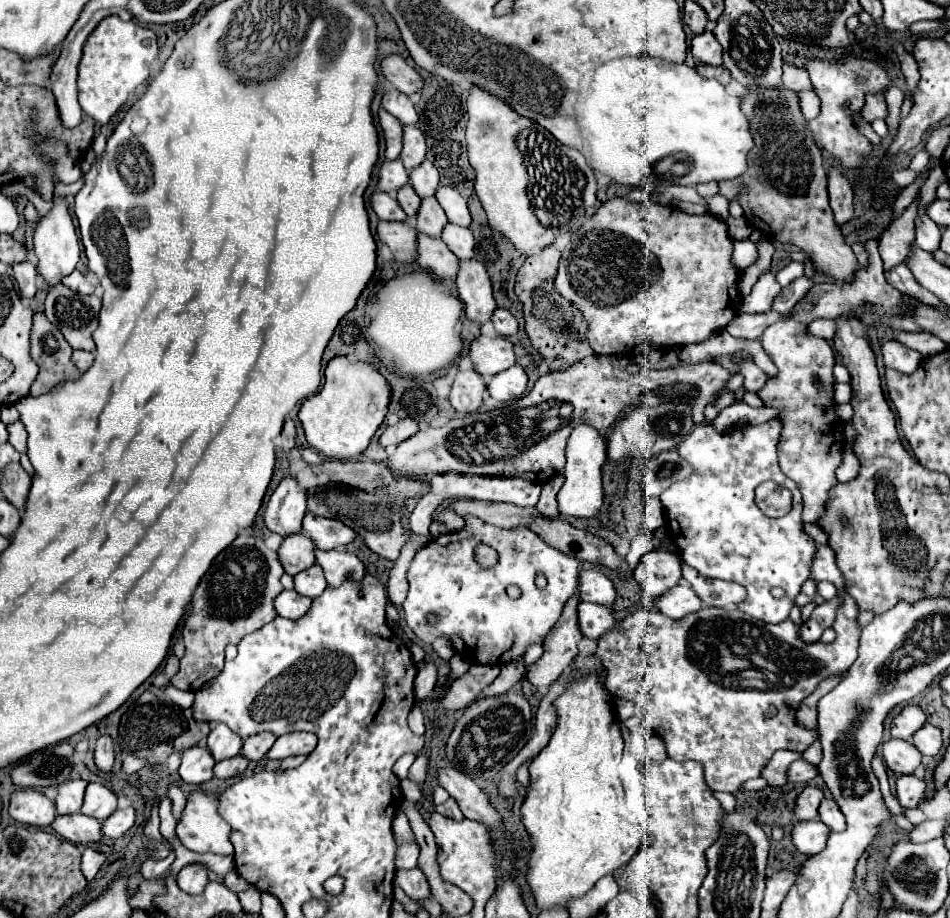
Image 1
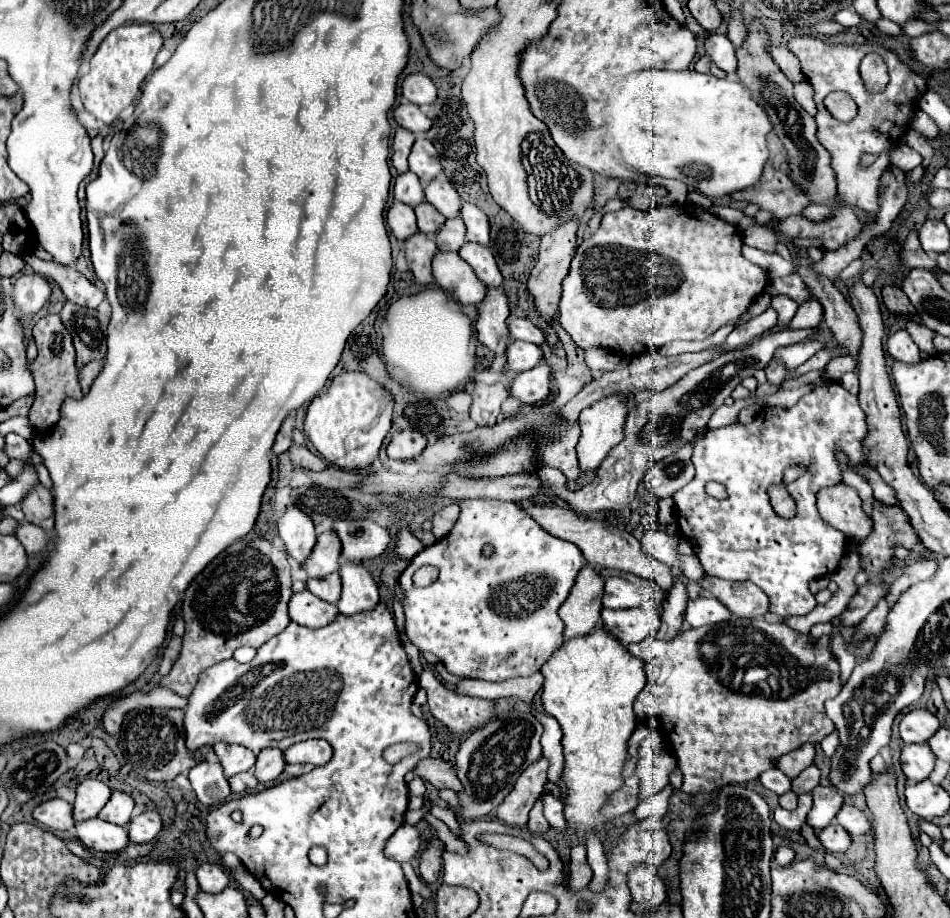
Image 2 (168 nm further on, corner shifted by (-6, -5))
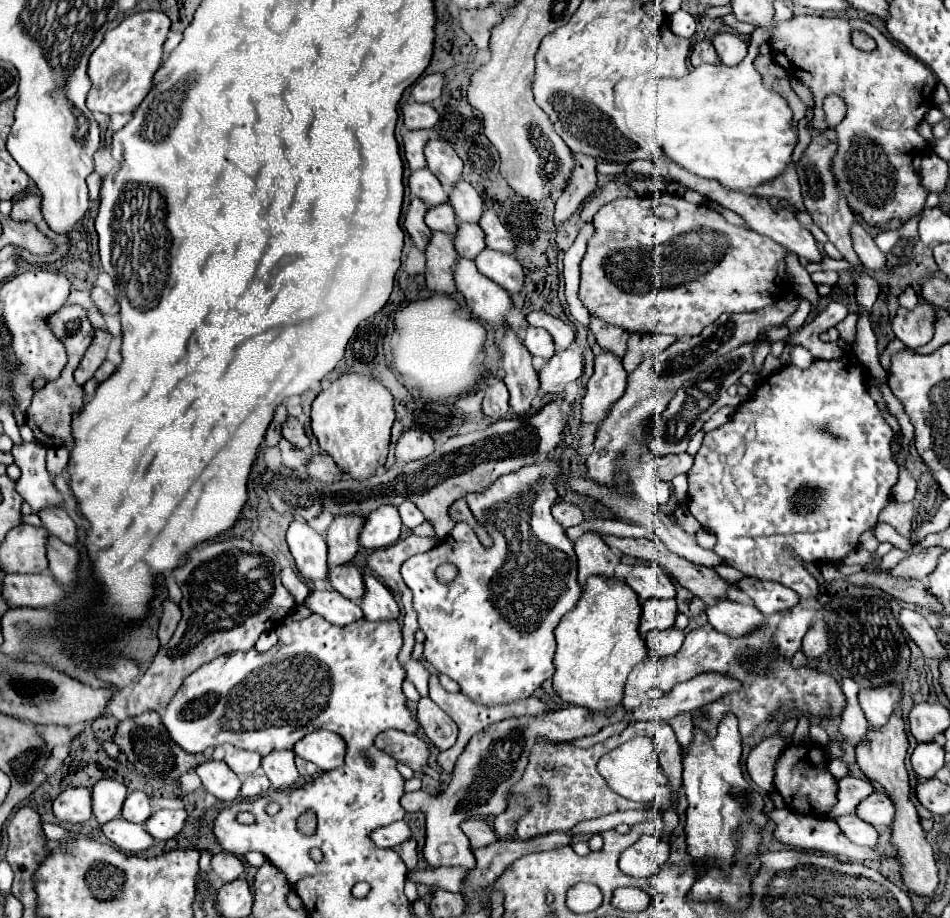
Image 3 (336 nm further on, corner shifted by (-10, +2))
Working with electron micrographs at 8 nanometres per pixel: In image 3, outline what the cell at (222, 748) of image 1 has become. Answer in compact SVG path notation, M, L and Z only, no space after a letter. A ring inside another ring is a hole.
M231 744L225 746L225 762L229 764L229 768L239 774L239 776L249 776L255 774L261 768L261 756L257 752L249 752L249 750L239 750L233 748Z

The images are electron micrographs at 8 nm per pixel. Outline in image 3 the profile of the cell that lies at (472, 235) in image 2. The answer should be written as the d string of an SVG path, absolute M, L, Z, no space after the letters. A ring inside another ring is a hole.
M491 208L483 212L479 226L485 232L485 240L487 240L489 248L493 248L497 252L505 252L505 254L515 252L515 240L511 236L511 232L501 224L499 216Z

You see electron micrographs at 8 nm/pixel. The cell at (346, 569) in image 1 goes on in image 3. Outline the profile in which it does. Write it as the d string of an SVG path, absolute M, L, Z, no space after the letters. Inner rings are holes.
M365 574L363 580L365 580L365 596L361 600L361 608L365 612L365 618L371 622L397 620L401 610L389 588L371 574Z

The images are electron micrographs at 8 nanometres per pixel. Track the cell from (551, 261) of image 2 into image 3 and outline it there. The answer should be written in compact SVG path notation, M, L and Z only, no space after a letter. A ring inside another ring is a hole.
M573 154L575 168L571 170L571 180L563 190L561 198L555 202L555 224L563 224L579 208L579 204L591 196L597 188L597 160L587 154Z

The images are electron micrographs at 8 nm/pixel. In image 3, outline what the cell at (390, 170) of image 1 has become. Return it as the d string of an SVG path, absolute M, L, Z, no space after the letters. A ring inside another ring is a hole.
M421 168L421 170L411 174L411 178L409 178L409 190L411 190L413 196L421 198L431 208L437 206L437 204L449 202L447 190L441 186L441 182L427 168Z

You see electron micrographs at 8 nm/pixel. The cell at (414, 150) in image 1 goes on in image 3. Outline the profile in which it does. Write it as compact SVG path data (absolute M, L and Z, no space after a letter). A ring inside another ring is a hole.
M429 140L425 146L427 168L439 178L439 182L449 190L461 180L463 160L457 156L453 146L447 140Z

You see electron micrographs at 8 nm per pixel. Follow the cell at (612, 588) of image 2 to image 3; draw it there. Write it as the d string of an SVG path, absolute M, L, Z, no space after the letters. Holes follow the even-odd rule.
M657 564L633 566L625 582L637 592L641 600L675 598L675 586L671 582L671 576L665 574Z

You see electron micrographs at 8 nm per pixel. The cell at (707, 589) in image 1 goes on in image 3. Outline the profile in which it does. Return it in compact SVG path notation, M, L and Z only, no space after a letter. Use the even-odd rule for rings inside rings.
M743 578L737 582L737 588L747 592L755 606L765 614L771 616L775 612L785 612L793 606L799 604L799 594L793 592L791 588L773 582L773 580L759 580L759 578Z

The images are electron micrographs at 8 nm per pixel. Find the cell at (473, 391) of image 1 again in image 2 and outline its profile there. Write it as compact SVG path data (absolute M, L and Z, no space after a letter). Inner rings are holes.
M497 381L493 385L485 385L485 383L473 383L471 389L471 419L477 425L493 425L501 413L501 403L509 397L507 387Z

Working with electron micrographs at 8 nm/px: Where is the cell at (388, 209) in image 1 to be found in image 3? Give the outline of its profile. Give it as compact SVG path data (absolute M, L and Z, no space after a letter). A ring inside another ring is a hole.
M413 198L409 204L409 212L405 218L405 228L409 232L409 236L413 238L413 242L417 244L419 250L425 250L429 240L431 240L431 230L425 224L425 212L429 210L427 204L423 204L419 198Z

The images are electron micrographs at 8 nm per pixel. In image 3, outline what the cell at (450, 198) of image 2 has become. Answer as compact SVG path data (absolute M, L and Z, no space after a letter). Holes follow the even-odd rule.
M457 182L451 192L449 192L449 202L451 206L455 208L455 214L457 214L457 220L461 222L471 222L471 224L477 224L479 222L479 216L483 214L485 210L485 204L483 204L483 198L481 194L469 184L469 182Z

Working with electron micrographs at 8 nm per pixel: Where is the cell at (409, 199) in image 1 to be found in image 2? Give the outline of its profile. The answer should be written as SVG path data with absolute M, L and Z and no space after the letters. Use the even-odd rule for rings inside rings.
M427 201L415 205L415 215L417 215L417 227L419 231L427 233L427 235L435 235L435 231L443 225L445 217Z

